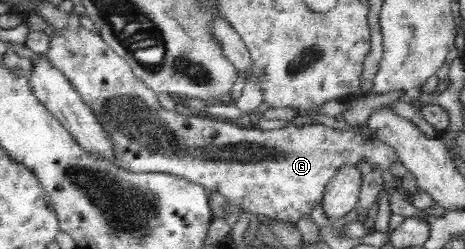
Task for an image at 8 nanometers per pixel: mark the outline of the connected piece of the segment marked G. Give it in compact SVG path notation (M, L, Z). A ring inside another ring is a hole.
M81 25L77 29L56 28L46 53L81 96L82 102L98 118L112 145L112 157L121 167L134 172L178 175L191 183L202 185L208 191L223 193L242 212L261 218L291 224L299 219L309 218L315 205L323 203L325 187L345 162L358 164L365 159L375 170L381 172L389 171L389 167L399 157L393 147L377 138L323 124L312 123L297 127L288 123L279 129L261 130L258 127L240 128L236 124L203 115L181 115L175 108L161 106L157 92L133 73L129 62L117 54L99 33Z

